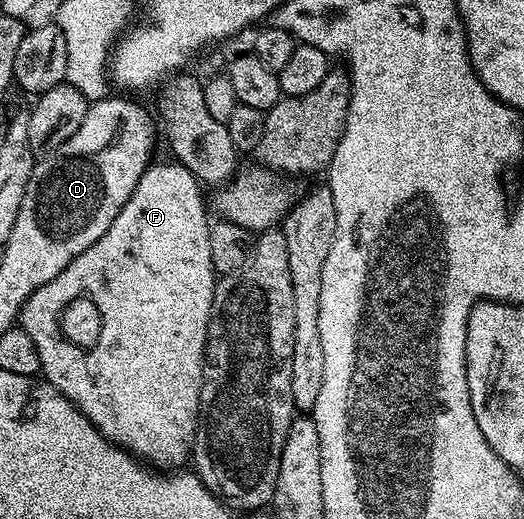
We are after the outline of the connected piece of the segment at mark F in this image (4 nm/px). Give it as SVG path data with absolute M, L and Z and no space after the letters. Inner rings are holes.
M175 162L149 164L142 178L138 178L138 186L134 186L134 194L130 194L118 218L110 222L110 230L106 230L106 234L102 234L102 238L98 238L94 246L82 250L82 254L78 254L78 258L74 258L74 262L70 262L70 266L66 266L66 270L58 274L58 278L50 278L46 286L38 286L38 290L34 290L34 294L26 298L22 309L22 326L26 334L30 334L34 346L38 346L43 379L53 384L79 412L86 414L86 418L90 418L93 426L112 444L131 452L157 470L176 470L189 463L196 427L200 421L204 347L208 341L210 310L218 279L218 273L210 262L210 219L208 220L208 212L204 209L204 196L200 191L200 181L193 172L186 170L186 166Z

